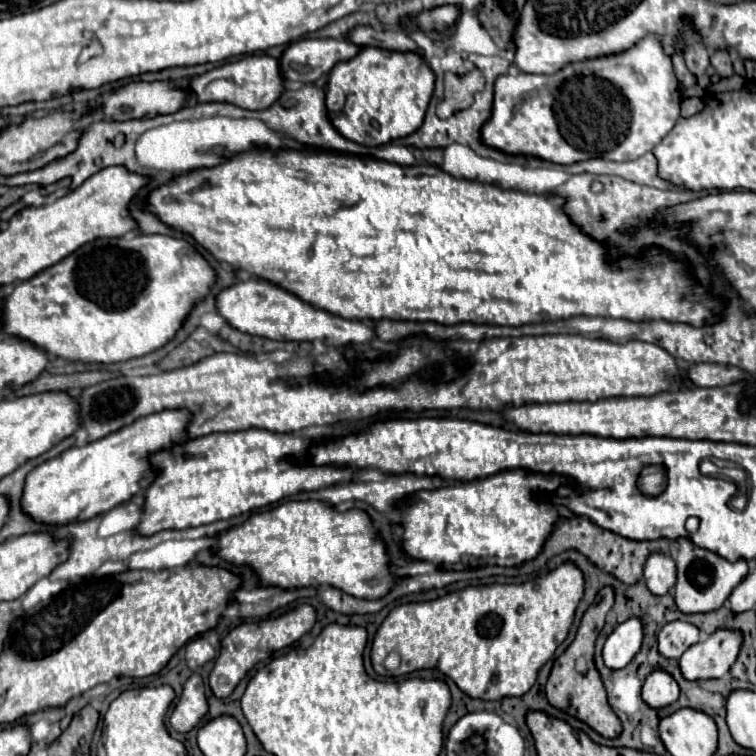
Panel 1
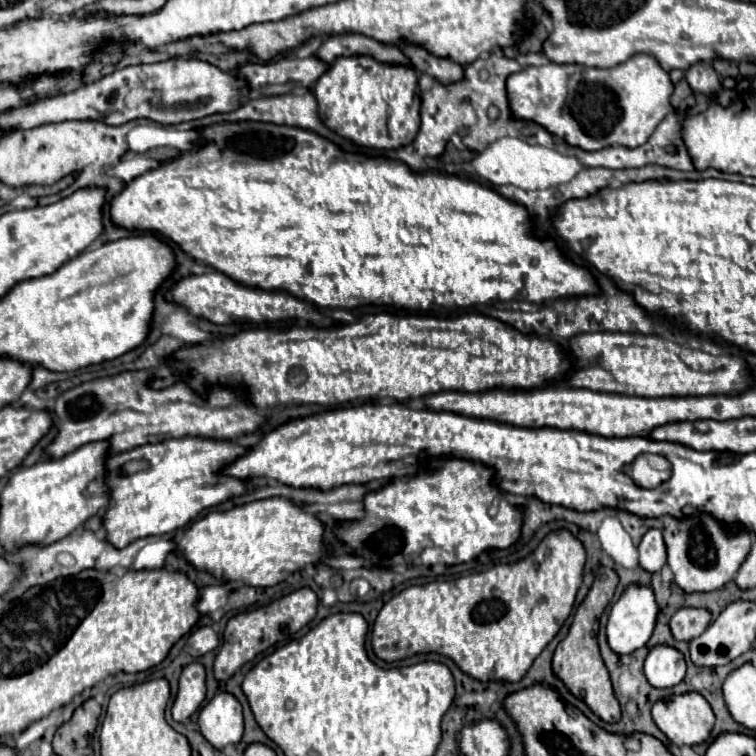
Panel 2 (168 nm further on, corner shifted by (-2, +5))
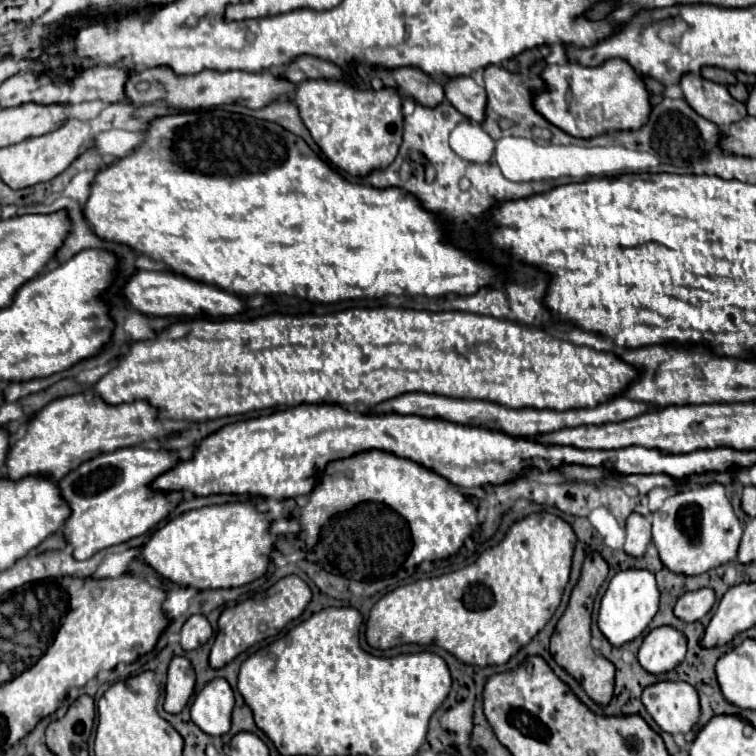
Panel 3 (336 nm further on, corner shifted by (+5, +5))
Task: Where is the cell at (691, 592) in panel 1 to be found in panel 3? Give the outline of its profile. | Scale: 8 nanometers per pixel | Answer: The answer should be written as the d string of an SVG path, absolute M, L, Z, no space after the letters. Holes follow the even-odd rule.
M720 483L710 485L690 485L676 495L670 495L664 505L652 513L652 541L660 553L660 559L666 569L680 575L700 575L708 569L716 569L716 565L726 565L736 559L738 545L742 539L742 523L732 511L732 505L726 497L726 489Z

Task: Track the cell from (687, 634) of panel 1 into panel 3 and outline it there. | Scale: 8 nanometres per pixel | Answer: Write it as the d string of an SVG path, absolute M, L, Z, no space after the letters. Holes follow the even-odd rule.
M700 589L692 593L684 593L674 605L674 615L684 623L694 623L702 619L714 605L716 597L712 589Z

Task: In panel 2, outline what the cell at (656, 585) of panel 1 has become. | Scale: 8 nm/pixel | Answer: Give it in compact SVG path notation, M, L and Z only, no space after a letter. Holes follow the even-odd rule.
M647 529L639 543L639 565L645 571L661 571L667 563L667 549L663 545L663 535L659 529Z

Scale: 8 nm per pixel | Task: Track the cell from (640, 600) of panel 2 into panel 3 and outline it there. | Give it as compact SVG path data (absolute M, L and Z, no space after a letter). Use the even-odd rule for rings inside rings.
M626 569L626 571L616 573L602 597L600 613L598 613L598 627L602 635L608 639L608 643L614 647L622 647L634 641L636 637L640 637L658 611L658 597L660 595L656 587L656 579L650 571Z

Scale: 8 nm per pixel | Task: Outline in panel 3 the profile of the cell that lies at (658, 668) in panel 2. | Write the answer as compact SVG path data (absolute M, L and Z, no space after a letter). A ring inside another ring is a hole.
M672 627L652 629L638 651L638 661L650 675L674 671L686 655L686 637Z

